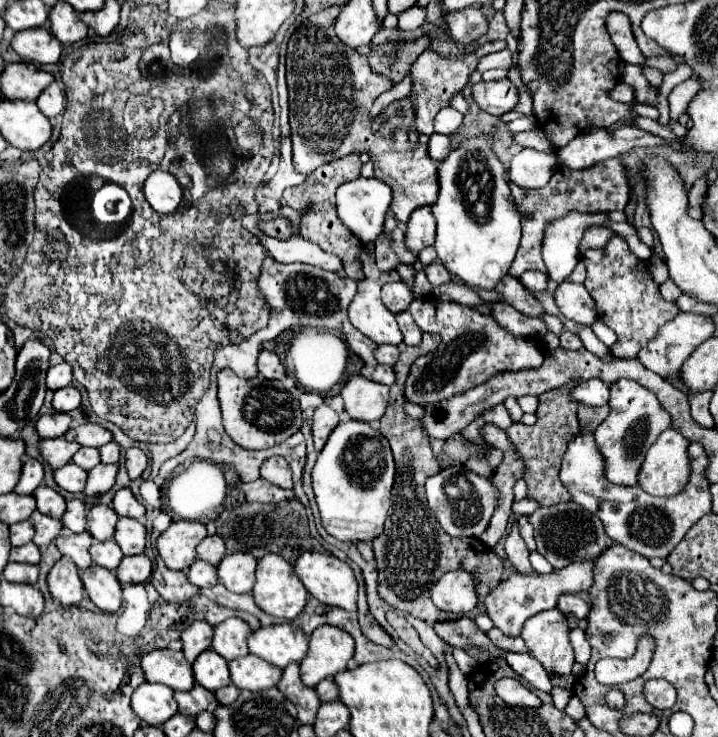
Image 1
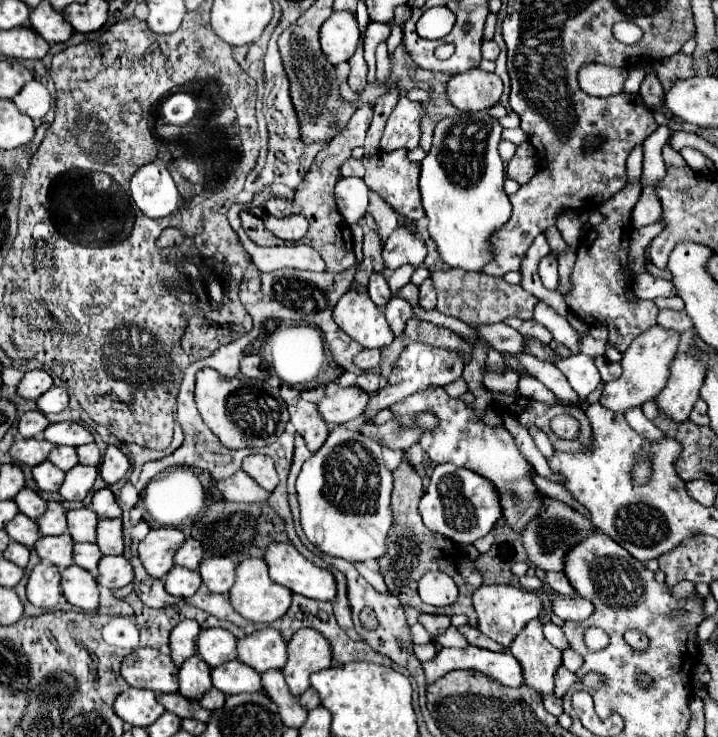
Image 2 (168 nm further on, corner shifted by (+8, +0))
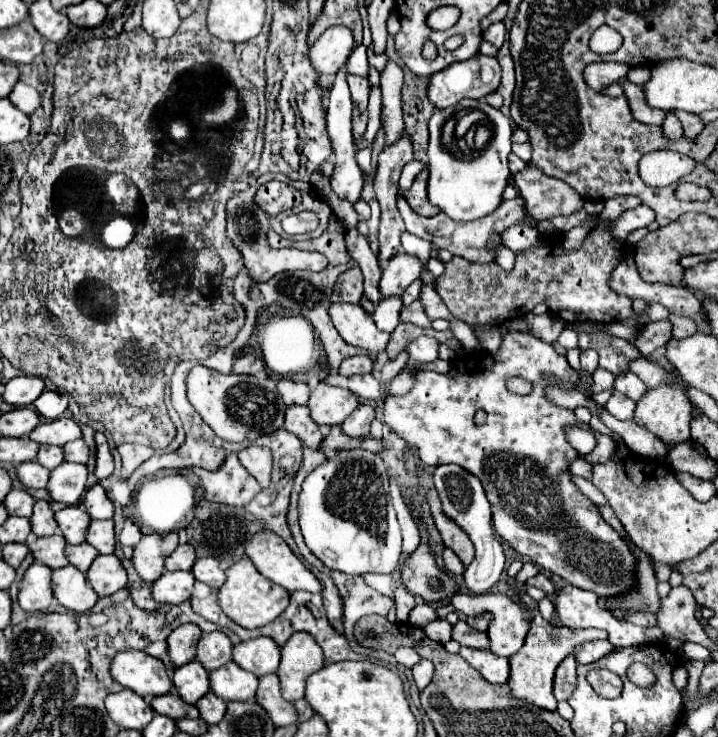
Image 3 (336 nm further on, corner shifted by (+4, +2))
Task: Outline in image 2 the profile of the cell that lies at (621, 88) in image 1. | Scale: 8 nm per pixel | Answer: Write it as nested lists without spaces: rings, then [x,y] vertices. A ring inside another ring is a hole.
[[[584,64],[578,70],[578,84],[586,94],[606,98],[622,92],[626,76],[628,76],[626,68],[604,66],[604,64]]]

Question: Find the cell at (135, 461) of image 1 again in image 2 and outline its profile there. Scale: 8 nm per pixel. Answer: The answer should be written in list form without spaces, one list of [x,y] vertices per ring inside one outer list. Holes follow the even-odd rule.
[[[108,446],[106,454],[102,458],[102,464],[100,464],[100,476],[102,476],[102,480],[106,484],[120,482],[126,476],[128,468],[130,468],[128,458],[116,446]]]

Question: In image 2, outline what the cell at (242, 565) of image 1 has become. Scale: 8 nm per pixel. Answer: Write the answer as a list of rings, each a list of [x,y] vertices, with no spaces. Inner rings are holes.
[[[220,556],[220,558],[206,558],[202,560],[198,572],[202,582],[216,594],[228,594],[234,584],[234,570],[236,562]]]

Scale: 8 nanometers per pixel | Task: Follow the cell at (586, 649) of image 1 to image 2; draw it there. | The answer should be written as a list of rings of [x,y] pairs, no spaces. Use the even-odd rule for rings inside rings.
[[[546,622],[546,624],[544,624],[544,636],[546,636],[558,650],[566,650],[566,648],[570,648],[568,640],[564,638],[562,628],[556,626],[556,624],[552,624],[552,622]]]

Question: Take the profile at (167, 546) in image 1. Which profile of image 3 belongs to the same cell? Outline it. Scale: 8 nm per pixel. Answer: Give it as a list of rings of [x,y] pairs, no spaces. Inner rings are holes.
[[[176,532],[142,536],[142,540],[134,546],[134,558],[132,558],[138,574],[146,582],[158,580],[164,574],[164,562],[168,554],[172,554],[176,546],[178,546]]]

